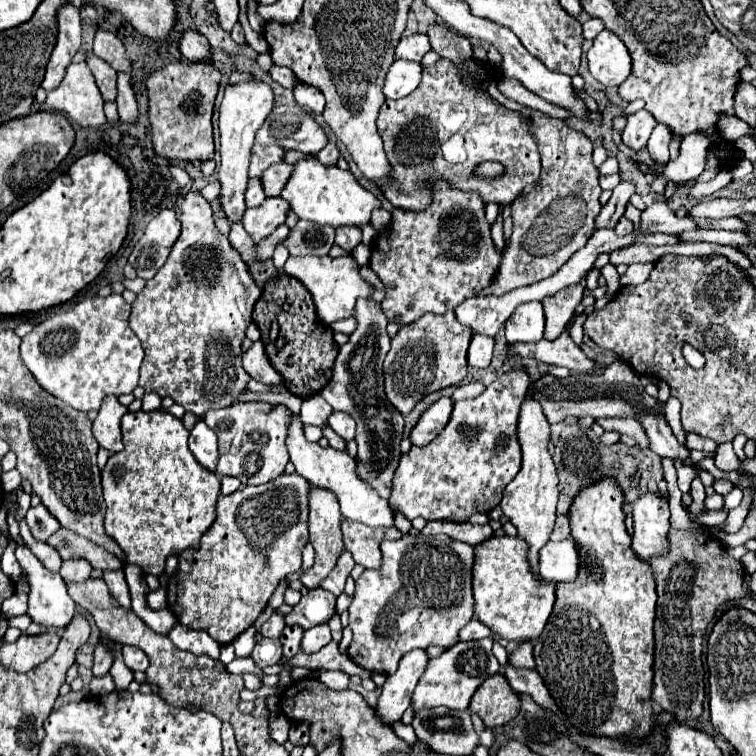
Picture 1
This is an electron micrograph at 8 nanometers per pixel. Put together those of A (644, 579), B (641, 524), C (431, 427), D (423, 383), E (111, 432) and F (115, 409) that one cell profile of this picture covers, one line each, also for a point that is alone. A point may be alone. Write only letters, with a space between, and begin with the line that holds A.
A
B
C
D
E F

